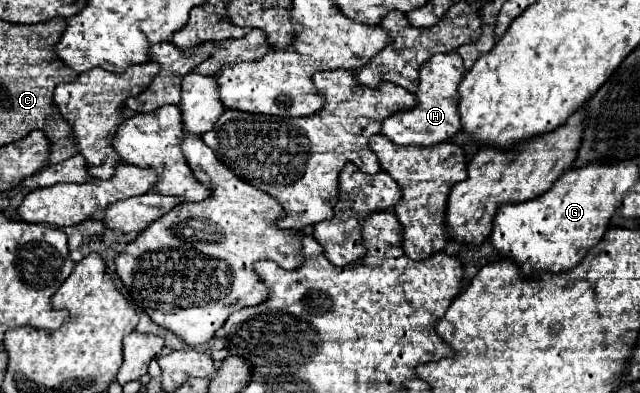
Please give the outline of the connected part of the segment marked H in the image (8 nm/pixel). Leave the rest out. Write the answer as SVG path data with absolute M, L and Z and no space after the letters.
M459 53L433 55L431 61L427 61L425 67L421 67L421 83L417 91L419 103L411 111L401 111L385 119L381 133L397 145L419 145L419 147L431 147L451 139L455 133L461 131L457 115L457 103L459 103L457 87L463 77L465 77L465 65Z

